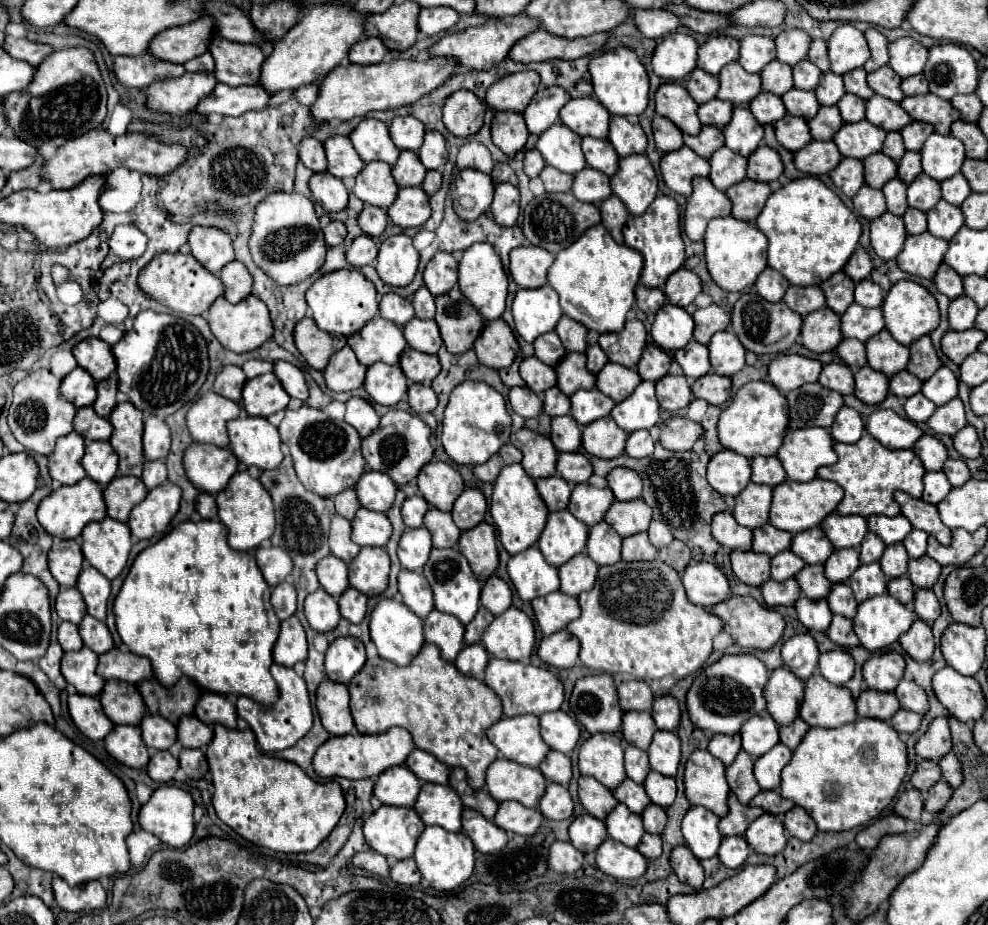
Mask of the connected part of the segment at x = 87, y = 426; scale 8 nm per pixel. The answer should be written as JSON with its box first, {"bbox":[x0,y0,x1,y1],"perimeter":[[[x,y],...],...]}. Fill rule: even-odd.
{"bbox":[74,406,112,440],"perimeter":[[[92,406],[80,408],[74,420],[74,430],[84,438],[84,440],[108,440],[112,436],[112,424],[108,418],[102,418],[94,412]]]}

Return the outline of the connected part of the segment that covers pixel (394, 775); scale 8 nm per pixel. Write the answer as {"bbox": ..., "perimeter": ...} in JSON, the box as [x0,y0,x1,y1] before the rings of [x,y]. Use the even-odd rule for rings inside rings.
{"bbox":[374,764,418,806],"perimeter":[[[404,764],[382,772],[374,784],[374,796],[388,806],[414,806],[418,792],[418,776],[414,776]]]}

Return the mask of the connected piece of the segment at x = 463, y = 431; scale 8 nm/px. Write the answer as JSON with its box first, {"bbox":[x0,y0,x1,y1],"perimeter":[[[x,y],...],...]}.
{"bbox":[442,380,512,464],"perimeter":[[[466,380],[452,390],[442,426],[444,450],[456,464],[484,464],[500,450],[502,444],[508,442],[512,418],[502,394],[498,394],[486,382]]]}

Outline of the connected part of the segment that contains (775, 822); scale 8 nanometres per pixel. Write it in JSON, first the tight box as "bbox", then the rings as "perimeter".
{"bbox":[746,814,786,856],"perimeter":[[[762,814],[758,820],[750,824],[746,830],[746,840],[750,842],[750,848],[758,854],[774,856],[786,848],[786,830],[782,820],[778,820],[774,814]]]}

